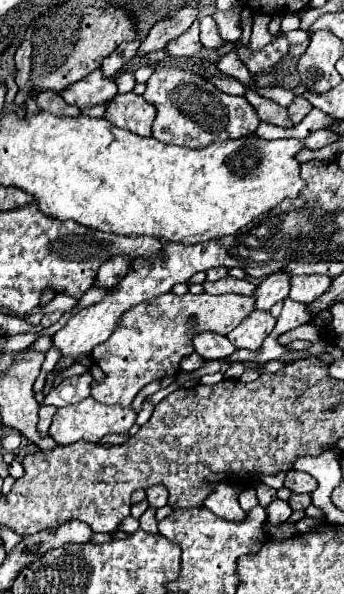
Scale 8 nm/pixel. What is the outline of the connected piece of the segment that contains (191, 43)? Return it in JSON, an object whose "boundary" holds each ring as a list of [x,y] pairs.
{"boundary":[[[194,21],[186,33],[182,33],[178,39],[174,39],[172,43],[168,43],[166,51],[172,57],[192,57],[192,55],[196,55],[202,49],[202,43],[200,43],[198,35],[200,35],[198,21]]]}

